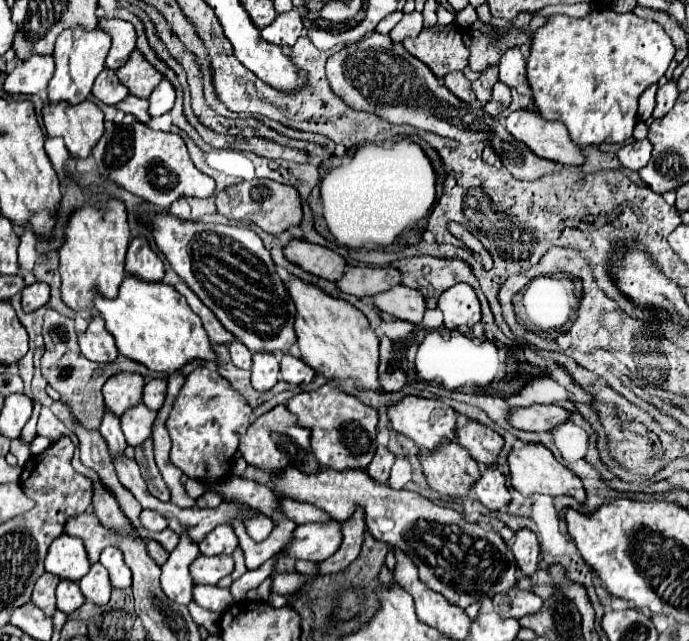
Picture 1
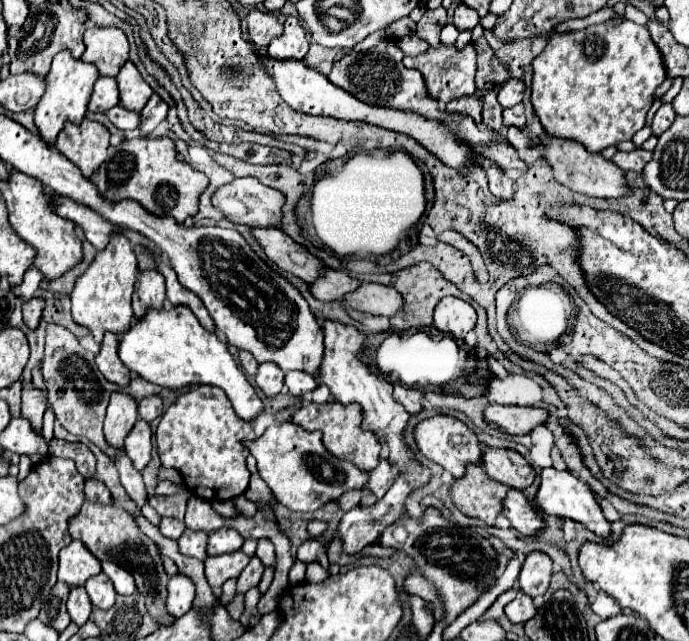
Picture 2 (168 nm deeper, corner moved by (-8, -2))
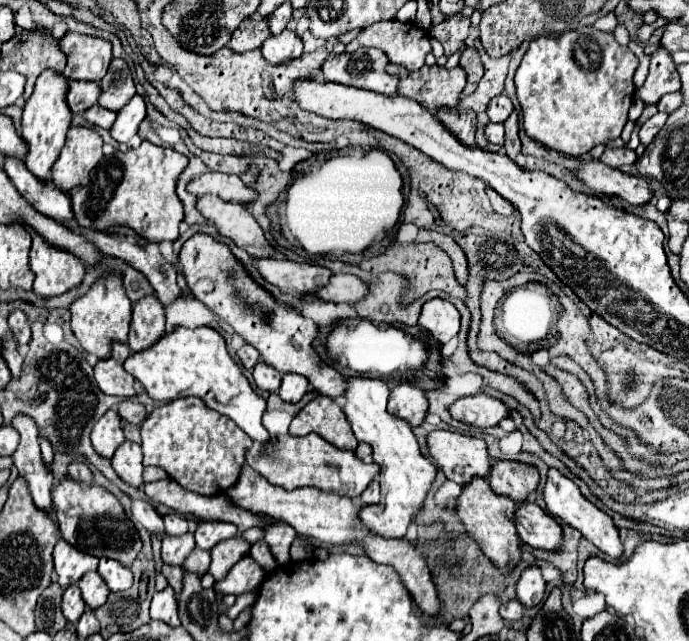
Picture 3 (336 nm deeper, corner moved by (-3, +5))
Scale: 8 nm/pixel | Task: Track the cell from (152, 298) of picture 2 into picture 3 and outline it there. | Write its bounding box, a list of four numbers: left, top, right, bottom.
[128,297,166,353]

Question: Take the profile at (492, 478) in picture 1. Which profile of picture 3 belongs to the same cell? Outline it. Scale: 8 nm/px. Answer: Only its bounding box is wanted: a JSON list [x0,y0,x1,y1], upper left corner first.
[516,501,562,551]

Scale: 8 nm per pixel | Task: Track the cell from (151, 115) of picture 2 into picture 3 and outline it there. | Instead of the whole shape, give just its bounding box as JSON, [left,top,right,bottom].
[110,95,146,143]

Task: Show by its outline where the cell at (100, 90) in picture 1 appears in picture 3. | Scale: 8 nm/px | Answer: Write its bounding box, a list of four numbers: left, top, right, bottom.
[66,81,98,113]

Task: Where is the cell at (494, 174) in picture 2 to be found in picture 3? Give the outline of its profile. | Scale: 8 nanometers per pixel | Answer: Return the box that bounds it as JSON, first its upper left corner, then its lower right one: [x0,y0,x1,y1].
[486,189,514,215]

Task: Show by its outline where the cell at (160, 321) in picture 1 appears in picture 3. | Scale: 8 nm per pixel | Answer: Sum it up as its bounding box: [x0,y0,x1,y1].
[126,327,270,445]

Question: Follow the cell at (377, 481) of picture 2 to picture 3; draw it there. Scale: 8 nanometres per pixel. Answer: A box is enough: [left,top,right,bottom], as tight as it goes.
[360,479,380,505]

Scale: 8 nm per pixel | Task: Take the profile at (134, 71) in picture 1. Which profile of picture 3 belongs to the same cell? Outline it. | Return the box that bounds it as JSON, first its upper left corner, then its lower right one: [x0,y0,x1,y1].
[98,59,136,111]

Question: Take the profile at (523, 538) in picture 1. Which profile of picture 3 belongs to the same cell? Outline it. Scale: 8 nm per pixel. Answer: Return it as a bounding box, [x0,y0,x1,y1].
[516,567,546,609]

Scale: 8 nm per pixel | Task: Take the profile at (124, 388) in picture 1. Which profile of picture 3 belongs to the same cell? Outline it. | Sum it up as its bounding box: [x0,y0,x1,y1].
[92,411,124,459]

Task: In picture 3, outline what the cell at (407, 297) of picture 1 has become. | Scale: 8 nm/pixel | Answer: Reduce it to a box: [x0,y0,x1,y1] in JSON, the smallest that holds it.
[312,275,366,303]

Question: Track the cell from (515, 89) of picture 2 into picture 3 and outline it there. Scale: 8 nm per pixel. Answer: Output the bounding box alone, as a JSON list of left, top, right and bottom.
[486,95,514,123]

